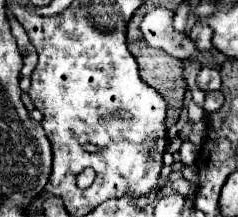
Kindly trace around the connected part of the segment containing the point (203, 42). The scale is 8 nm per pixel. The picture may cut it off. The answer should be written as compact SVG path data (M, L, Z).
M199 22L193 26L193 30L189 34L189 38L195 42L195 46L197 46L199 52L211 50L211 36L213 36L211 28L209 26L201 26Z

